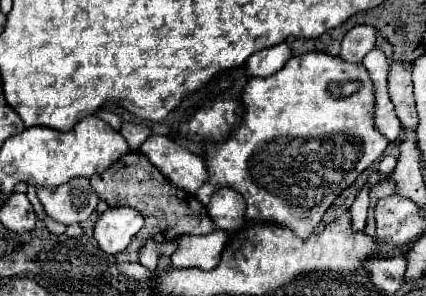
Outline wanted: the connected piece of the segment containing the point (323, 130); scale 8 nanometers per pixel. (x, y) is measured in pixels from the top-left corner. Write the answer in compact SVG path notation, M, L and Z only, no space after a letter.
M305 53L305 55L297 55L291 57L285 67L277 73L273 73L271 77L249 77L245 89L241 91L241 103L243 103L243 119L241 119L241 127L235 127L229 137L225 141L221 141L217 147L213 143L207 143L203 147L205 151L205 167L209 173L209 181L203 185L201 191L197 191L197 199L203 205L209 205L211 195L221 189L221 187L231 187L233 191L241 193L247 201L247 211L245 211L245 219L247 221L257 221L257 223L273 223L273 225L281 225L291 229L293 233L297 233L297 237L309 237L313 235L313 231L317 229L317 225L321 223L321 217L325 215L325 211L333 205L333 201L349 187L355 183L355 179L375 161L383 155L383 151L387 149L389 141L375 129L373 125L373 105L375 105L375 97L373 97L373 87L371 87L371 79L369 73L365 71L363 65L357 63L345 63L339 57L331 57L327 53Z

